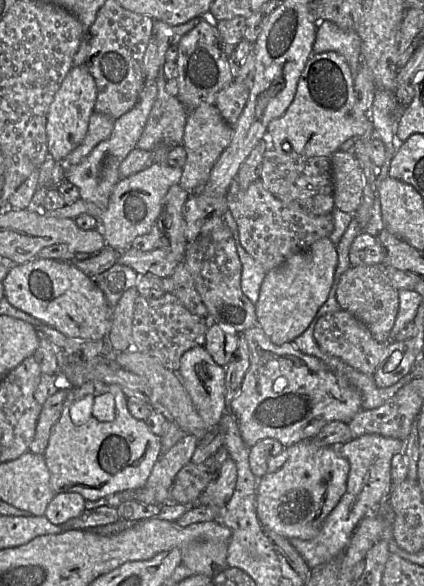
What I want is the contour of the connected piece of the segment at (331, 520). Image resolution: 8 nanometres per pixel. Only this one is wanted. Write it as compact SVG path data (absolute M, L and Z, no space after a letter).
M365 434L343 444L337 451L350 463L344 495L325 518L316 537L310 540L287 538L295 550L304 558L310 569L340 557L359 521L370 511L378 509L381 500L388 500L393 484L391 460L395 454L404 452L404 441L378 434Z

